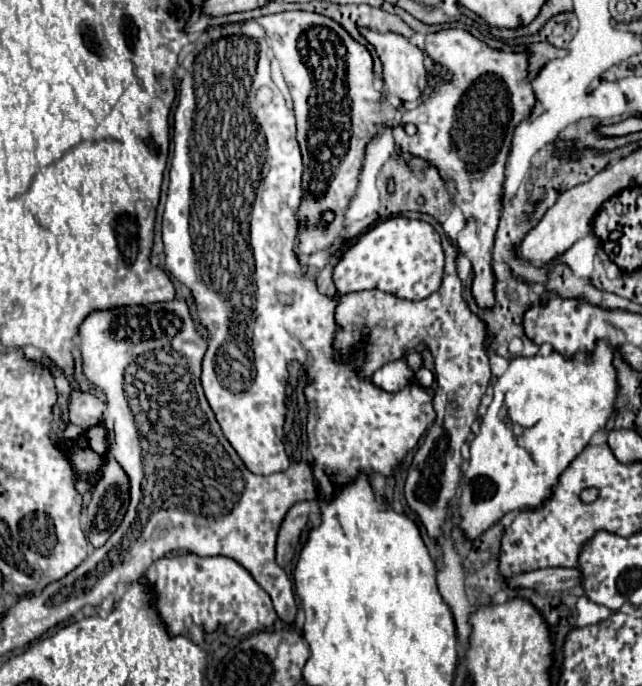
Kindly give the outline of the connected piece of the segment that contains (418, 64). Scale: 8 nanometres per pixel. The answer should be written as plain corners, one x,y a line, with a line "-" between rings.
362,29
362,35
374,45
374,49
380,55
380,61
384,65
384,85
386,85
386,93
404,101
404,103
412,103
418,101
420,95
426,89
426,67
424,67
424,53
422,49
418,49
416,45
412,45
404,35
400,33
378,33
378,31
370,31
370,29

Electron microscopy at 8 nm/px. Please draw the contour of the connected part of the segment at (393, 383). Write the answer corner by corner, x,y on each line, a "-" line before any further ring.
404,359
386,363
384,367
380,367
374,375
372,375
372,383
388,393
396,393
400,389
404,389
408,383
414,381
414,371
406,365

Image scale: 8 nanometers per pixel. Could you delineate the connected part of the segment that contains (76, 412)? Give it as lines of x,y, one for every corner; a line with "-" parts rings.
72,393
70,397
70,423
90,429
94,425
100,425
104,411
104,403
94,397
94,395
82,395
82,393

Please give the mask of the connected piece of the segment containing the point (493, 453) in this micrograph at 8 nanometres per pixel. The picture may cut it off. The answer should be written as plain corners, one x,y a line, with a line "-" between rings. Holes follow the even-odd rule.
598,339
596,349
582,359
580,357
566,359
558,351
550,355
526,357
526,361
522,359
524,357
514,357
510,361
508,371
502,377
498,377
498,381
494,383
494,399
480,423
480,435
476,435
474,443
470,445
470,463
460,487
456,513
462,517
460,527
468,533
472,541
514,509
540,507
540,503
548,499
548,487
556,483
556,475
560,475
560,471
564,471
564,467
568,467
568,463
572,463
582,453
590,437
596,431
604,429
610,417
612,419
616,417
618,373
614,367
614,353
608,341
-
512,423
534,423
534,425
530,427
514,425
516,435
512,435

